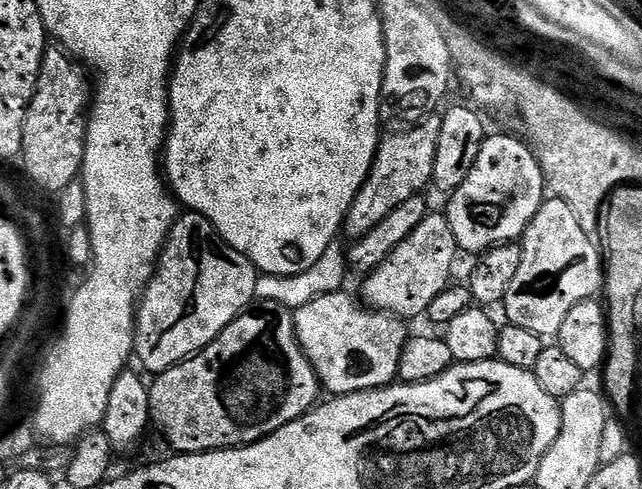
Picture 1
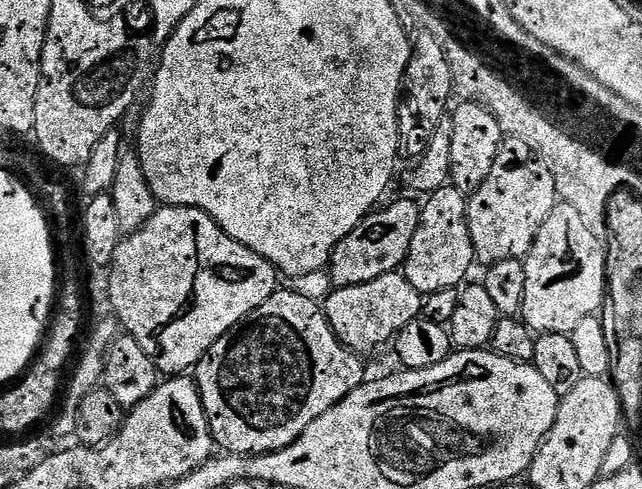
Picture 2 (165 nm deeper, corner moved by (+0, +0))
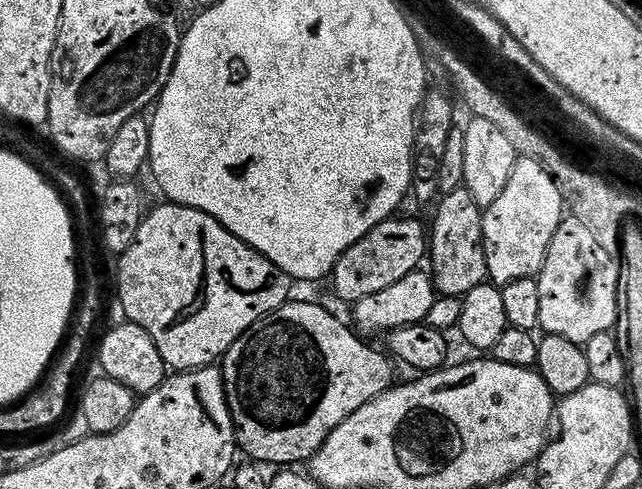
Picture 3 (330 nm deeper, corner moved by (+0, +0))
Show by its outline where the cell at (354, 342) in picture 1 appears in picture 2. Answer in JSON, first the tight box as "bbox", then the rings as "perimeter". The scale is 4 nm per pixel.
{"bbox":[322,271,425,354],"perimeter":[[[399,271],[376,278],[362,286],[336,288],[328,293],[322,307],[336,336],[347,348],[364,354],[367,348],[376,348],[393,339],[406,325],[424,311],[425,297]]]}

